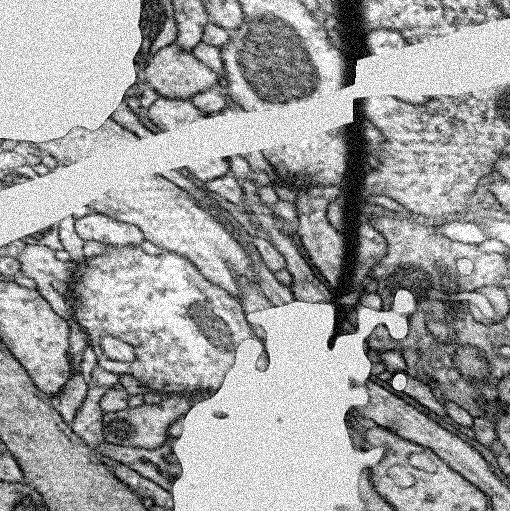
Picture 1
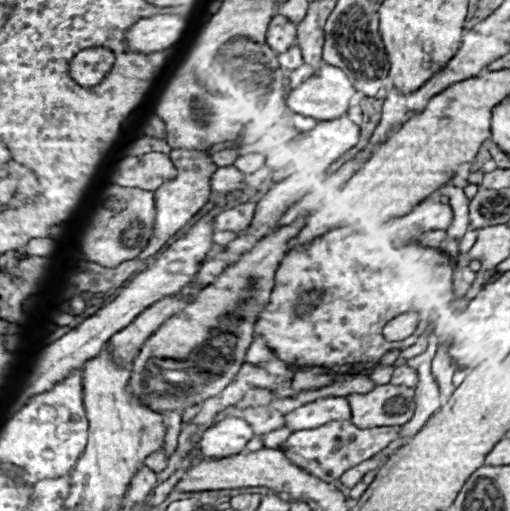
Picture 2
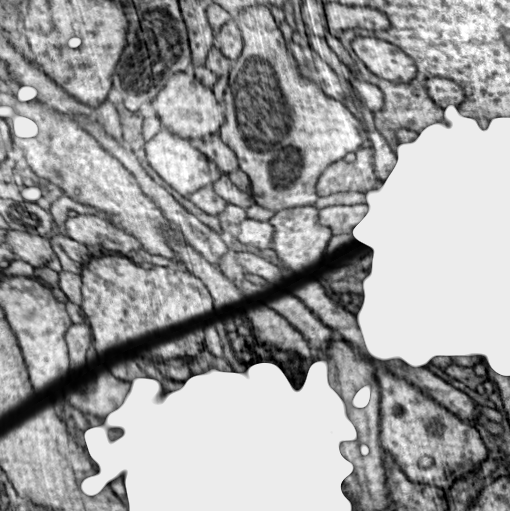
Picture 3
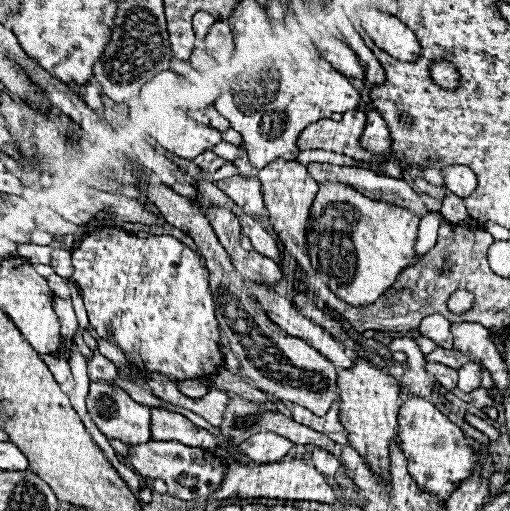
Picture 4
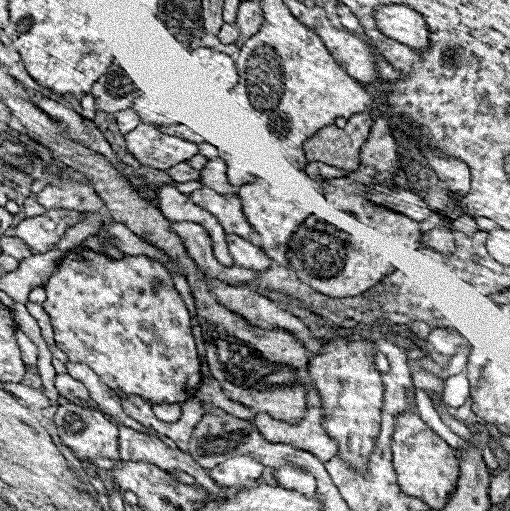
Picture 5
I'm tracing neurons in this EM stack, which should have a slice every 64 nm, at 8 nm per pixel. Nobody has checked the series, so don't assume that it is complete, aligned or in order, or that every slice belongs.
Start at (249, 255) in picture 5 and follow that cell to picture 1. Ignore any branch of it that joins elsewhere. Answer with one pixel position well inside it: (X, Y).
(274, 260)

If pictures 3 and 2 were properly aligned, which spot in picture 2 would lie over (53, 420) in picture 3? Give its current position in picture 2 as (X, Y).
(421, 436)

